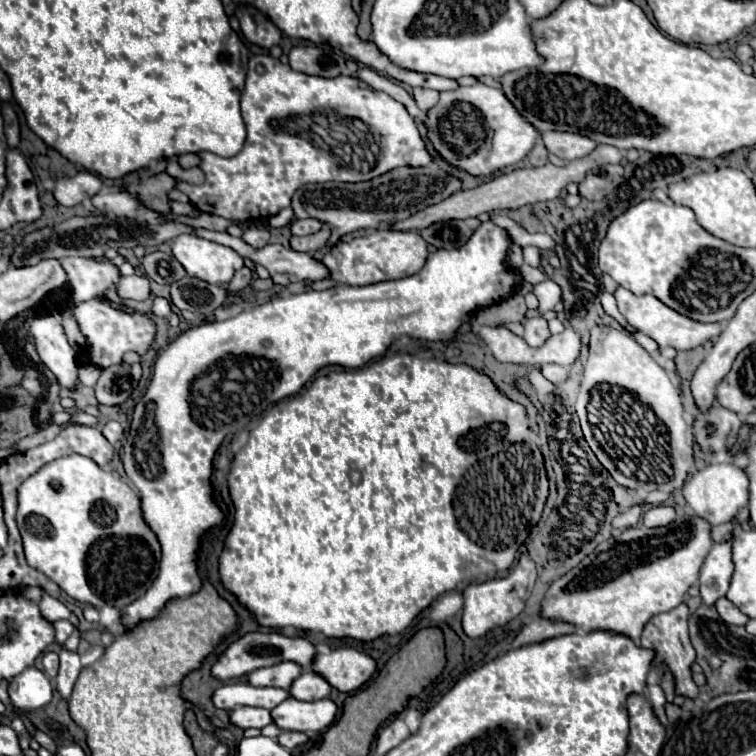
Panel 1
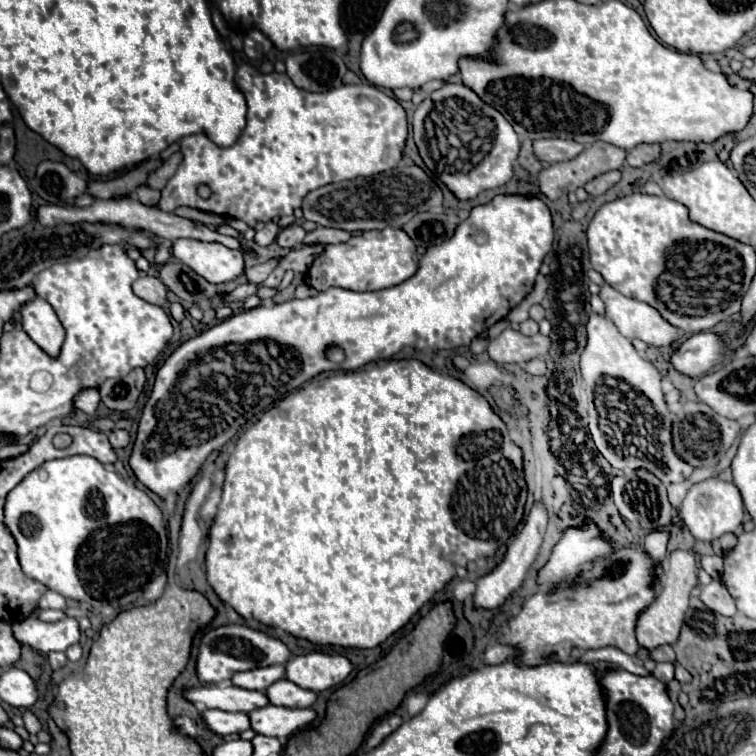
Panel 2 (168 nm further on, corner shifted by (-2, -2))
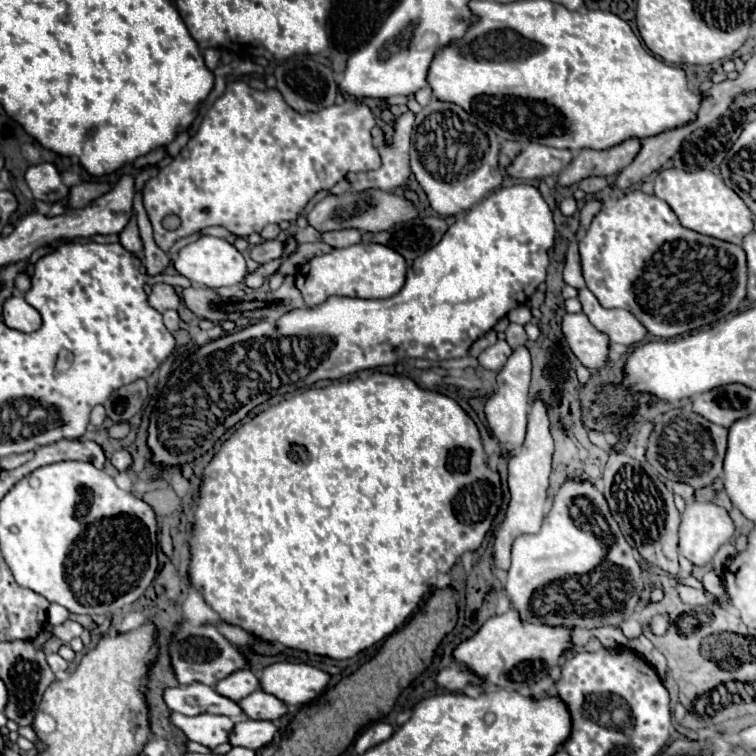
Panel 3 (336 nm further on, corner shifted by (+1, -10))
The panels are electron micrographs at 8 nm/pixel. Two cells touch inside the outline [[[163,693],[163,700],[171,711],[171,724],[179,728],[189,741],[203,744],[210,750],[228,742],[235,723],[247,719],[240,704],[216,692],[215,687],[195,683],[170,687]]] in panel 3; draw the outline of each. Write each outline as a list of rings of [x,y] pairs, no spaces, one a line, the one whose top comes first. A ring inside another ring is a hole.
[[[195,683],[175,688],[170,687],[163,693],[163,700],[171,713],[196,716],[207,712],[208,714],[228,716],[235,722],[247,719],[240,704],[216,692],[215,687]]]
[[[207,712],[196,716],[171,713],[169,720],[189,738],[189,741],[203,744],[210,750],[228,742],[236,723],[228,716]]]

